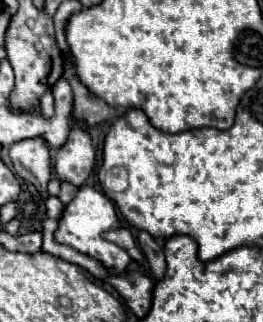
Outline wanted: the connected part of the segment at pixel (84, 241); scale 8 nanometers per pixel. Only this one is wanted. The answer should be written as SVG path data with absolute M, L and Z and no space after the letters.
M84 185L78 189L72 203L62 211L62 217L58 221L58 229L54 231L54 239L60 245L68 245L68 247L92 257L92 259L98 259L110 275L124 275L130 265L130 255L120 245L102 237L106 231L112 231L118 227L120 227L120 221L118 221L114 203L104 193L96 191L94 187Z

